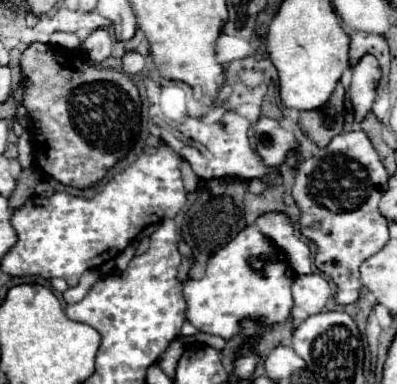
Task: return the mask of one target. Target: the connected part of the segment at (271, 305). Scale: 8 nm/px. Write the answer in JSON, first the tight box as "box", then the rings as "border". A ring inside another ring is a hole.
{"box":[184,224,294,340],"border":[[[254,224],[246,226],[236,234],[222,250],[218,250],[210,260],[204,278],[184,282],[184,298],[188,304],[186,318],[200,332],[222,336],[232,340],[242,332],[242,320],[256,320],[262,326],[272,326],[290,318],[292,310],[292,284],[294,270],[288,264],[284,252],[270,242]],[[250,258],[262,260],[264,268],[254,268]]]}

